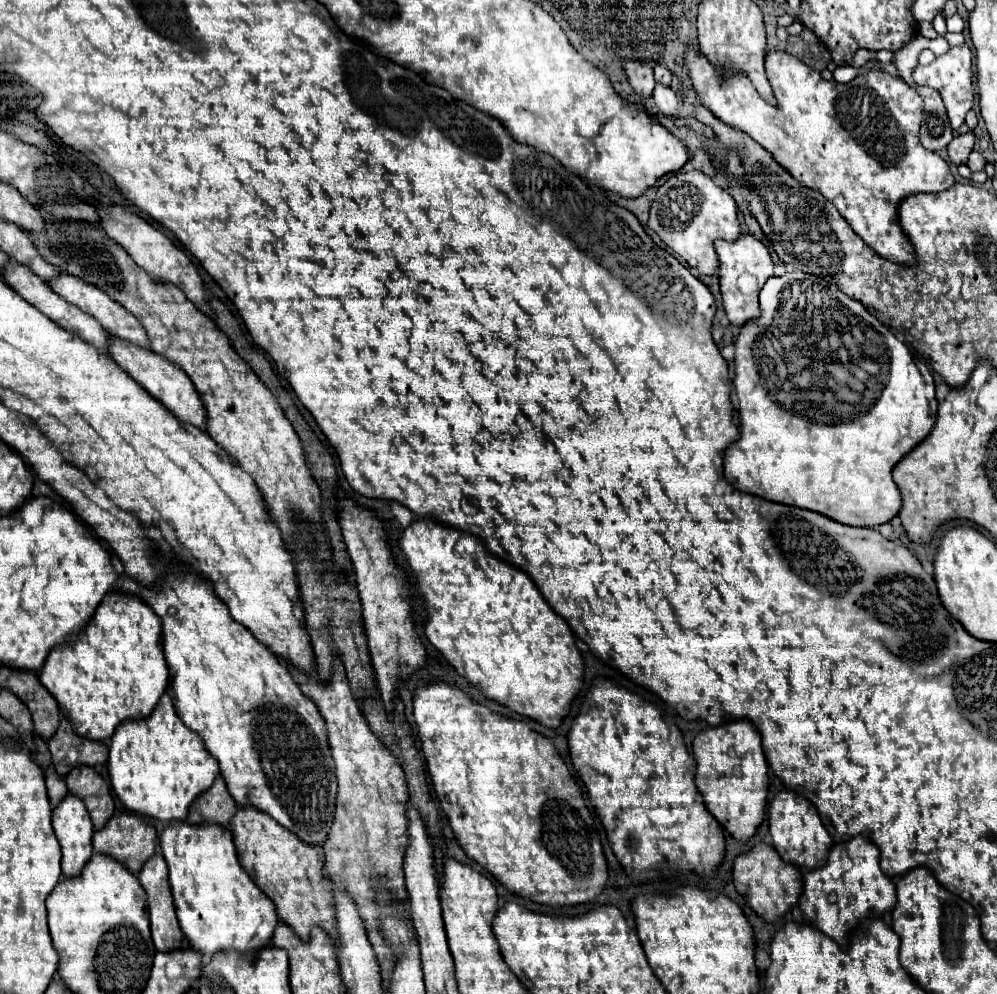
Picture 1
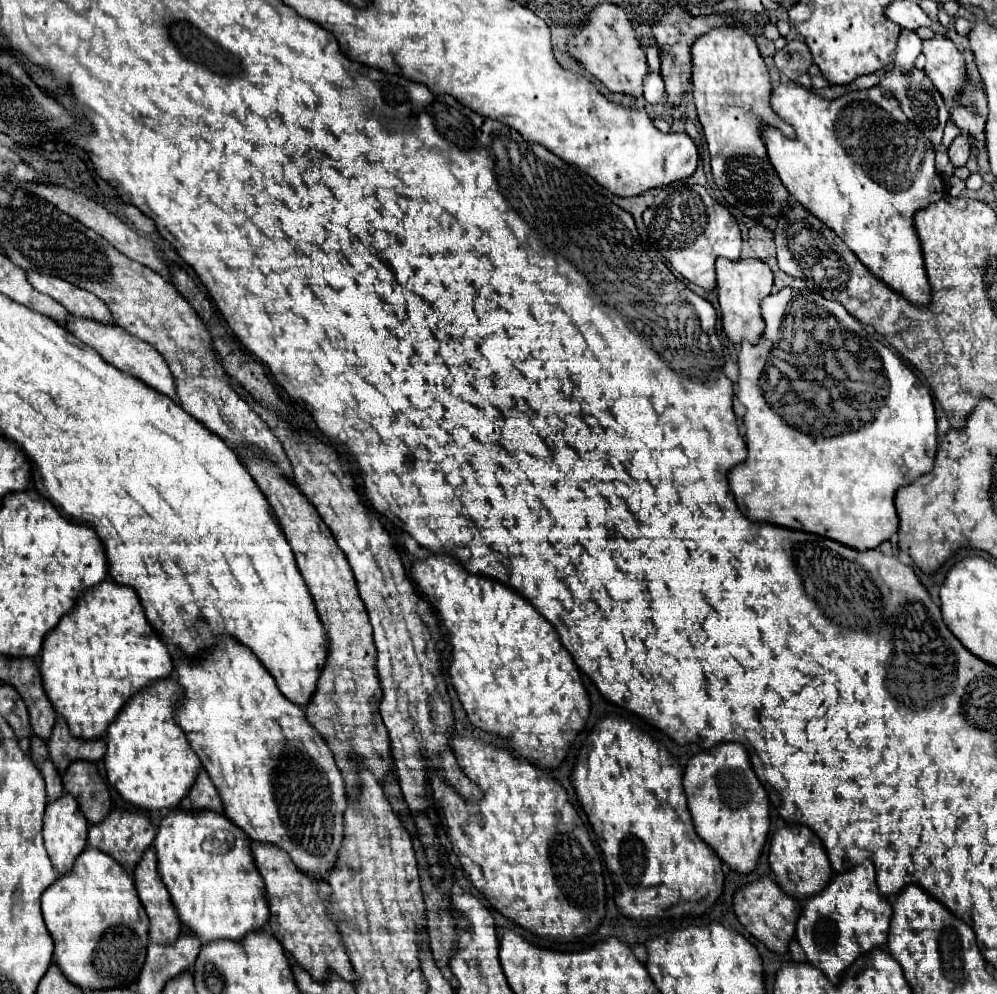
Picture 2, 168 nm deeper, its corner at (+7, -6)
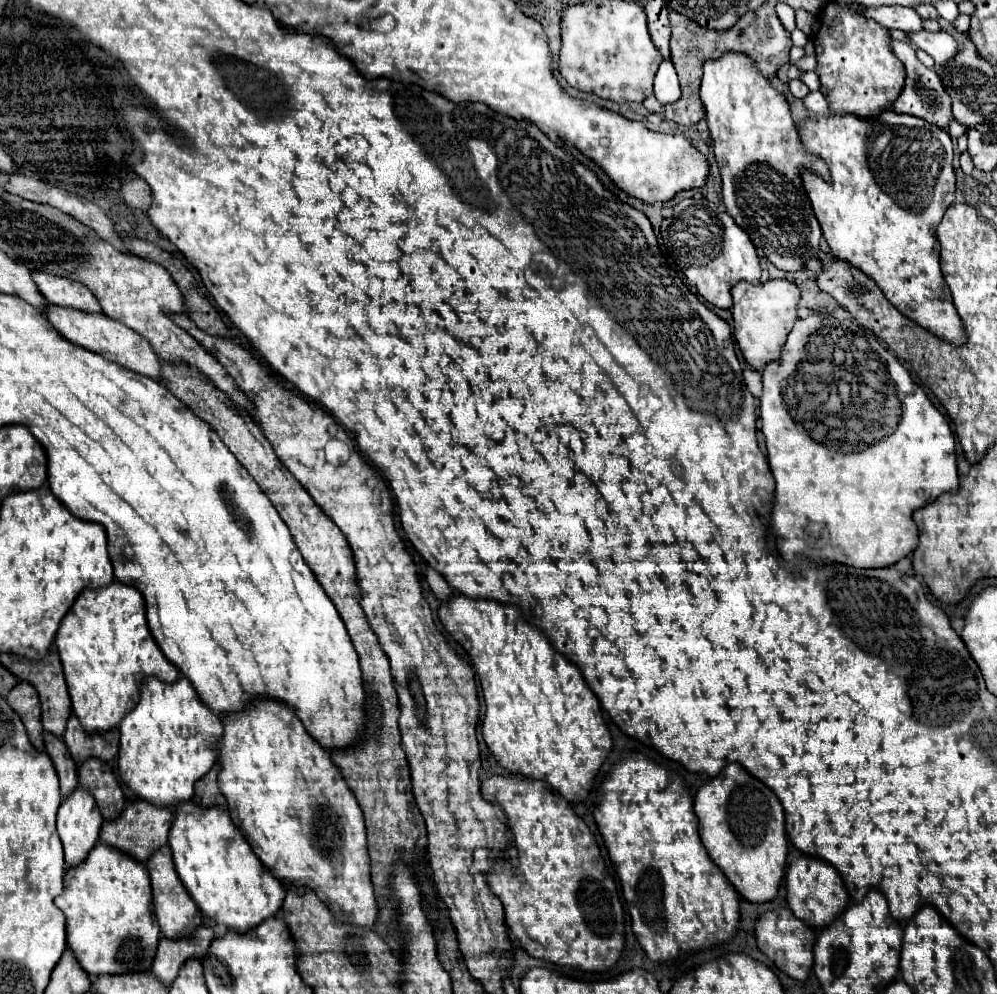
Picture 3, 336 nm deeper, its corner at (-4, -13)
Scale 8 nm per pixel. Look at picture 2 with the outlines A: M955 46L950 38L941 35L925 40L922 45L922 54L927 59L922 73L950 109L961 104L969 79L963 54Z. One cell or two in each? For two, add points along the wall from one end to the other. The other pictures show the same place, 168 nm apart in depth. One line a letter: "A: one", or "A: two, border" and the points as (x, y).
A: one

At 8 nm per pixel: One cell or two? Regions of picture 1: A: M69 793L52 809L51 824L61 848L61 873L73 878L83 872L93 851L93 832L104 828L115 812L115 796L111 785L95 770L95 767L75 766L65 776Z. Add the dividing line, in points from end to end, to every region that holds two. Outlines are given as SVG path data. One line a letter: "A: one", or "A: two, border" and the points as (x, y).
A: two, border (69, 793), (75, 795), (86, 808), (91, 824), (95, 829)

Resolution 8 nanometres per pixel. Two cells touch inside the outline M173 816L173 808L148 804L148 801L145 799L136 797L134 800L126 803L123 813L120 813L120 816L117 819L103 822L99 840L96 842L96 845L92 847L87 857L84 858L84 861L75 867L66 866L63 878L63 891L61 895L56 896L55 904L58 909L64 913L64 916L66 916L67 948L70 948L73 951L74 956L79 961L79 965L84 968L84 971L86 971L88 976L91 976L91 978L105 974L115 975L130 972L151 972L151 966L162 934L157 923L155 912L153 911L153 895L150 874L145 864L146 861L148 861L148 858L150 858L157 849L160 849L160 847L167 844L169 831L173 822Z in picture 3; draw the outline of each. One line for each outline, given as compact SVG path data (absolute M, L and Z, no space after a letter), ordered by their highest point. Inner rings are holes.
M136 797L126 803L123 813L120 813L117 819L103 822L98 841L105 843L105 845L111 845L111 847L119 849L130 857L134 857L140 863L146 864L148 858L157 849L167 844L173 816L173 808L148 804L145 799Z
M97 841L87 857L84 858L84 861L75 867L66 866L63 878L63 891L61 895L56 896L55 904L58 909L64 913L64 916L66 916L67 948L70 948L73 951L74 956L79 961L79 965L84 968L84 971L88 973L88 976L93 978L105 974L115 975L130 972L151 972L151 966L162 934L157 923L155 912L153 911L150 874L145 864L140 863L140 861L134 859L134 857L130 857L128 854L119 851L119 849L111 847L111 845L105 845L105 843Z

